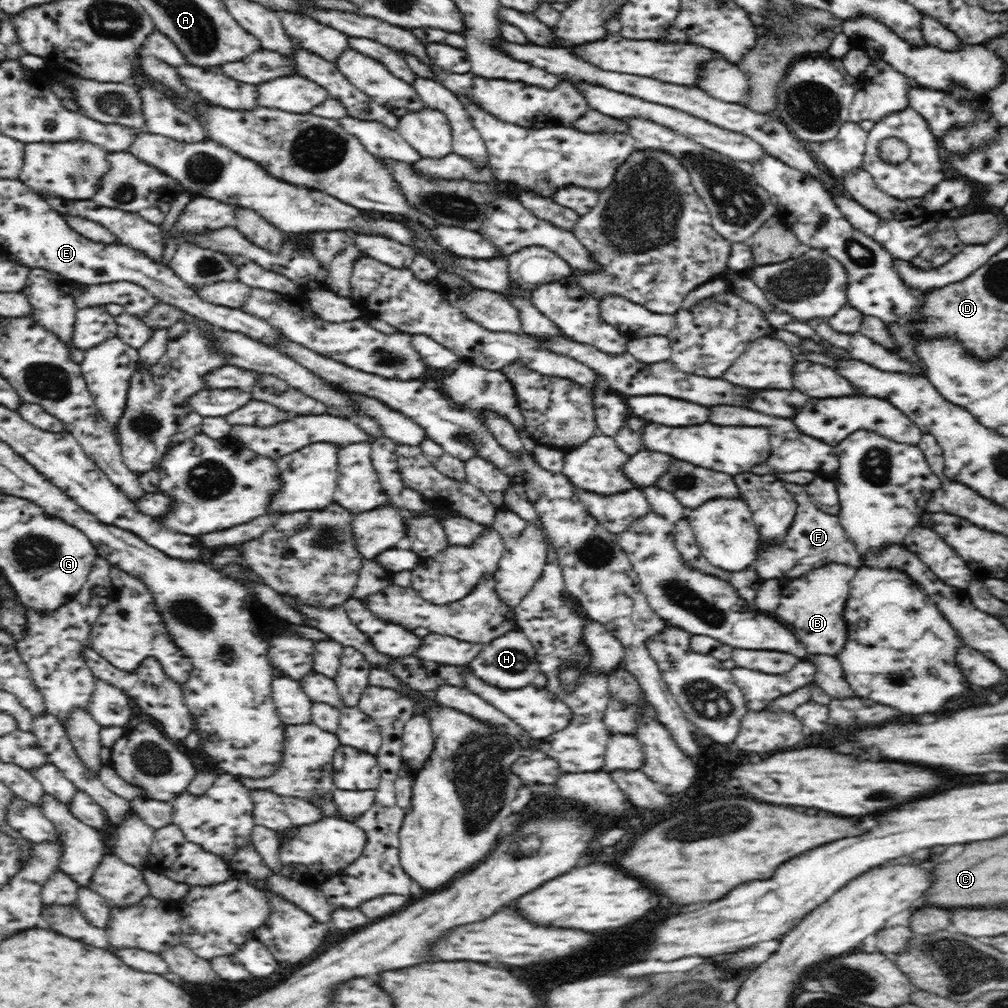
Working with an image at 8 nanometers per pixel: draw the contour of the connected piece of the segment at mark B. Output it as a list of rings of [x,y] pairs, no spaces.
[[[828,563],[826,566],[809,570],[800,578],[792,578],[782,590],[776,616],[806,645],[808,652],[834,657],[846,644],[848,633],[843,612],[846,599],[850,596],[849,582],[856,571],[854,566]]]

